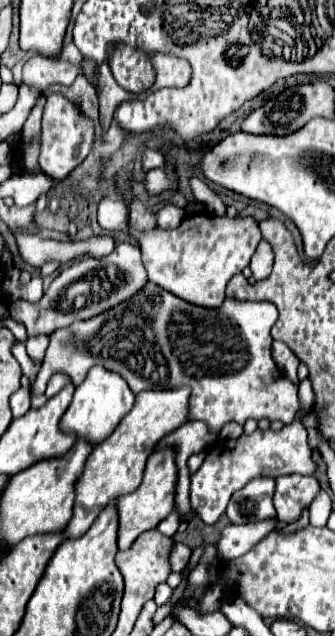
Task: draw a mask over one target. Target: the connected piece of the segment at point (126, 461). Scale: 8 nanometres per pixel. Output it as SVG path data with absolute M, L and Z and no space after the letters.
M176 388L176 390L150 390L140 392L136 396L134 408L120 420L116 430L98 446L94 446L92 454L88 456L84 464L84 472L80 474L74 492L74 514L66 528L62 530L62 536L66 540L80 538L96 520L100 510L110 502L124 494L134 492L142 482L142 472L146 458L152 454L156 442L166 436L168 432L176 430L186 422L188 414L188 388Z

